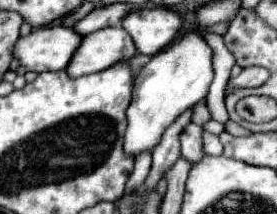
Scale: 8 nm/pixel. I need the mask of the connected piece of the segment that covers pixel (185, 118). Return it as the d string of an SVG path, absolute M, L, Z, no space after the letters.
M189 107L189 111L183 111L181 117L177 117L163 133L159 145L153 149L153 165L151 165L151 173L149 177L145 179L145 185L147 187L155 187L159 183L159 179L163 177L163 173L179 159L181 155L181 143L179 143L179 137L181 137L181 129L185 129L189 123L191 123L191 113L193 109Z

